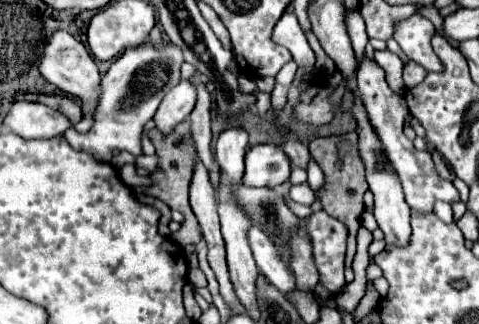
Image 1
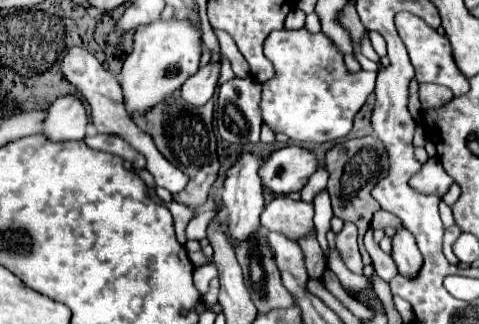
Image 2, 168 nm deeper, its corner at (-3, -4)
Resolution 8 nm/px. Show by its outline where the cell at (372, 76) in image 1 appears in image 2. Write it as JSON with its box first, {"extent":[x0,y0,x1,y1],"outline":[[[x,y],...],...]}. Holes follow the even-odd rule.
{"extent":[410,159,452,197],"outline":[[[432,159],[422,163],[420,171],[410,177],[410,187],[418,193],[424,193],[424,195],[436,195],[436,197],[444,197],[452,185],[452,177],[444,171],[444,167],[440,165],[438,159]]]}

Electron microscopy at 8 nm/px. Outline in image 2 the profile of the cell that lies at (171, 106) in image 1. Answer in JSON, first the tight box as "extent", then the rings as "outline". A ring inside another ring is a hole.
{"extent":[180,63,220,107],"outline":[[[208,63],[206,67],[198,69],[196,75],[188,77],[188,81],[184,81],[180,95],[182,101],[188,107],[202,107],[206,105],[216,89],[216,79],[218,79],[218,71],[220,71],[220,63]]]}

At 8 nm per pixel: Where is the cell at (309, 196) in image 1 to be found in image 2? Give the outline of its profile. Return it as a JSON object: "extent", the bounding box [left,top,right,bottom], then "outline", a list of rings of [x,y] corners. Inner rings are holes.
{"extent":[262,195,316,241],"outline":[[[288,195],[272,199],[262,211],[262,225],[268,231],[278,231],[292,241],[300,241],[302,237],[314,235],[316,227],[312,223],[314,205],[306,201],[294,201]]]}

